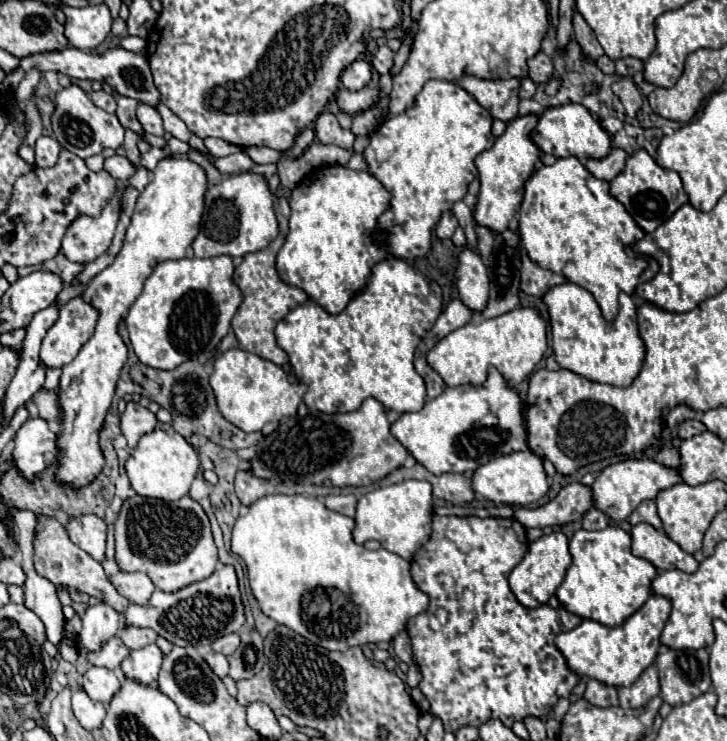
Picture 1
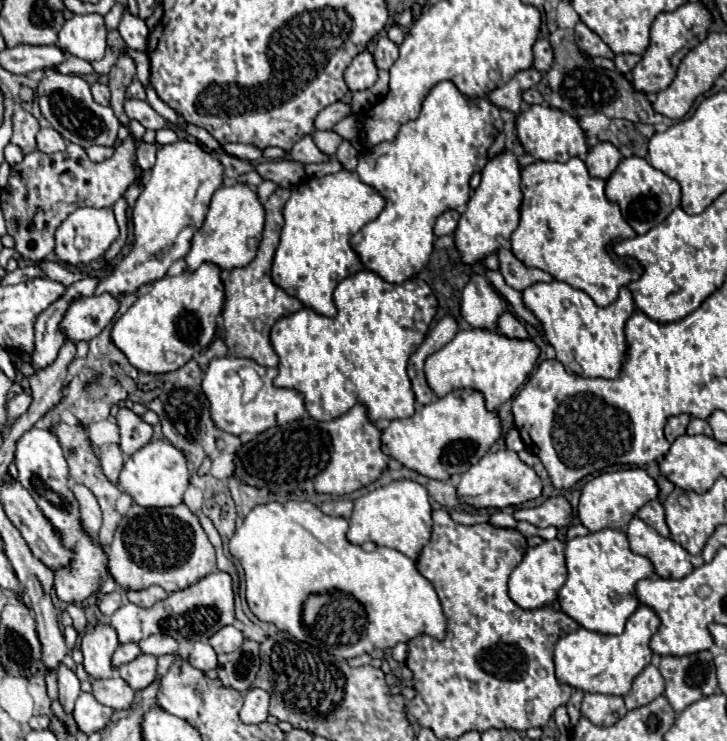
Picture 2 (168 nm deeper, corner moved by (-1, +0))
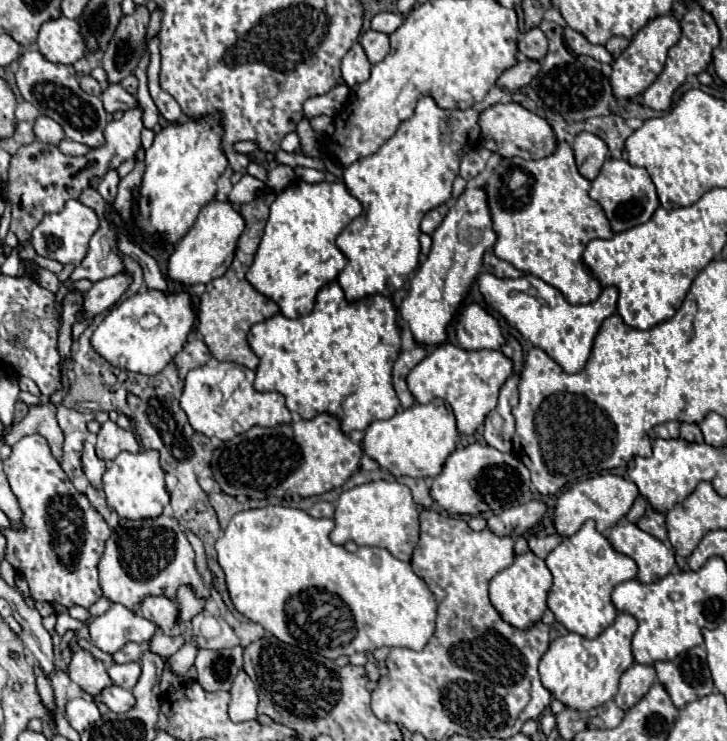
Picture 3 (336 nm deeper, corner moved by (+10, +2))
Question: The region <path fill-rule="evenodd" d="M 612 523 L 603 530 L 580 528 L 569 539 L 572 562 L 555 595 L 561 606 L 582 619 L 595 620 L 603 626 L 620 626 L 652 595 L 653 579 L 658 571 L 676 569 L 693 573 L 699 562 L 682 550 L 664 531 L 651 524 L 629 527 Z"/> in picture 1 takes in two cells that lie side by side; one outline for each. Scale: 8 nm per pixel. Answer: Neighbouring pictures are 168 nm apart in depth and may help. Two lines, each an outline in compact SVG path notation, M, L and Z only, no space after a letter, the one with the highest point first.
M612 523L603 530L584 530L580 528L575 535L569 539L569 553L572 562L567 568L563 582L557 588L555 595L561 606L567 611L582 619L595 620L603 626L620 626L623 621L632 616L652 595L653 579L658 576L658 570L651 562L644 558L638 558L632 554L632 539L629 530L621 524Z
M646 523L628 530L632 539L632 554L651 562L656 570L676 569L688 573L698 570L700 563L693 554L682 550L664 531Z

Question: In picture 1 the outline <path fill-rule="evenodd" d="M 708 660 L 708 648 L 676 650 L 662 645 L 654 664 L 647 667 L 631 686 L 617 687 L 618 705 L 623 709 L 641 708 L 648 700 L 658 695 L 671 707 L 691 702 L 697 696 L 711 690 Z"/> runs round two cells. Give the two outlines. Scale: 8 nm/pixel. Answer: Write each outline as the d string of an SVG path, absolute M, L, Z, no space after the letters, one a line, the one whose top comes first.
M662 645L654 663L658 668L659 696L671 707L687 704L697 696L711 690L708 648L676 650Z
M655 663L647 667L631 686L617 687L619 706L623 709L641 708L660 693L658 668Z

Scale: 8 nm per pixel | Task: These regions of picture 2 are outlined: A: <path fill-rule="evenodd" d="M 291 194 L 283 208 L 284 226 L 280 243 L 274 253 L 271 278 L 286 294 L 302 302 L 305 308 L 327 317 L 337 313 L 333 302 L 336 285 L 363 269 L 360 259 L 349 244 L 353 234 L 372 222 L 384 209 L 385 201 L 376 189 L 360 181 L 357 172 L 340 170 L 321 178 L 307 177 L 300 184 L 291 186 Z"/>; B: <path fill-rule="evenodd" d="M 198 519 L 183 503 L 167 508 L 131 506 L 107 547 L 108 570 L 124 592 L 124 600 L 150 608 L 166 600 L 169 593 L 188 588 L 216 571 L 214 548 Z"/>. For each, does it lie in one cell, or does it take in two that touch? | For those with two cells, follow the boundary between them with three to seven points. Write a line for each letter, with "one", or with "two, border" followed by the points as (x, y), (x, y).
A: one
B: two, border (124, 592), (126, 590), (143, 589), (150, 585), (159, 585), (168, 593)

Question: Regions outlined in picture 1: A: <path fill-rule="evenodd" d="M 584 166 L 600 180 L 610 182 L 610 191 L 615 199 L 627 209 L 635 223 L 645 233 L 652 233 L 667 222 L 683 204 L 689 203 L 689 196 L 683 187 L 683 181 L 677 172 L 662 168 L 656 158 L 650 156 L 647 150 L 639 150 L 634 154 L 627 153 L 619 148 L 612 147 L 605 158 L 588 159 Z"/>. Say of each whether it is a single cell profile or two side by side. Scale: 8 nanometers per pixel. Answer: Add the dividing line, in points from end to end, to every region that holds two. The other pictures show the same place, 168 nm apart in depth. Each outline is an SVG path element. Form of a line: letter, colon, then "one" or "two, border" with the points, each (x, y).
A: two, border (628, 155), (624, 168), (609, 181)

